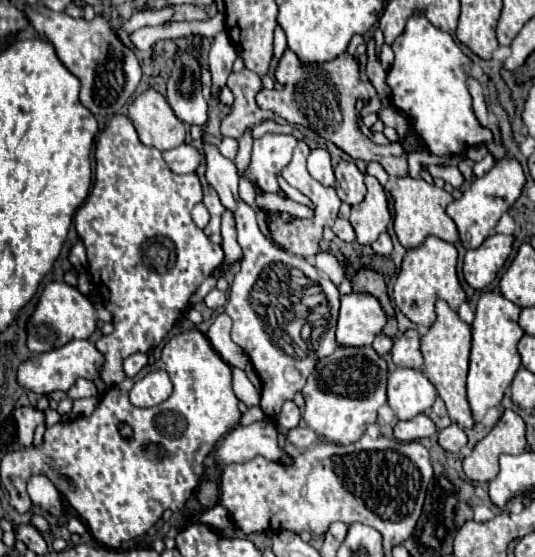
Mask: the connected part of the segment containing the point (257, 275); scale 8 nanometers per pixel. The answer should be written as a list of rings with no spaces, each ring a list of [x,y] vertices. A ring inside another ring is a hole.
[[[203,141],[203,151],[205,151],[205,177],[209,185],[219,193],[223,207],[231,209],[235,213],[235,223],[237,223],[237,239],[243,249],[243,259],[241,259],[241,271],[235,275],[231,289],[229,289],[229,301],[225,307],[225,313],[233,319],[233,329],[231,329],[231,339],[247,353],[251,359],[251,365],[255,373],[261,379],[261,409],[267,417],[277,419],[283,401],[293,399],[297,391],[303,389],[305,379],[313,373],[315,363],[321,357],[327,357],[335,351],[335,323],[337,323],[337,313],[339,313],[339,291],[337,287],[329,281],[327,275],[323,275],[315,265],[311,265],[303,257],[289,255],[287,251],[271,245],[271,241],[259,231],[257,219],[255,219],[255,209],[245,205],[239,195],[237,195],[237,183],[239,175],[235,169],[235,163],[231,159],[225,159],[215,145],[209,145]],[[277,305],[279,309],[285,309],[281,315],[277,315]],[[293,321],[299,321],[299,329],[295,329]],[[291,331],[303,335],[301,339],[289,339]]]

